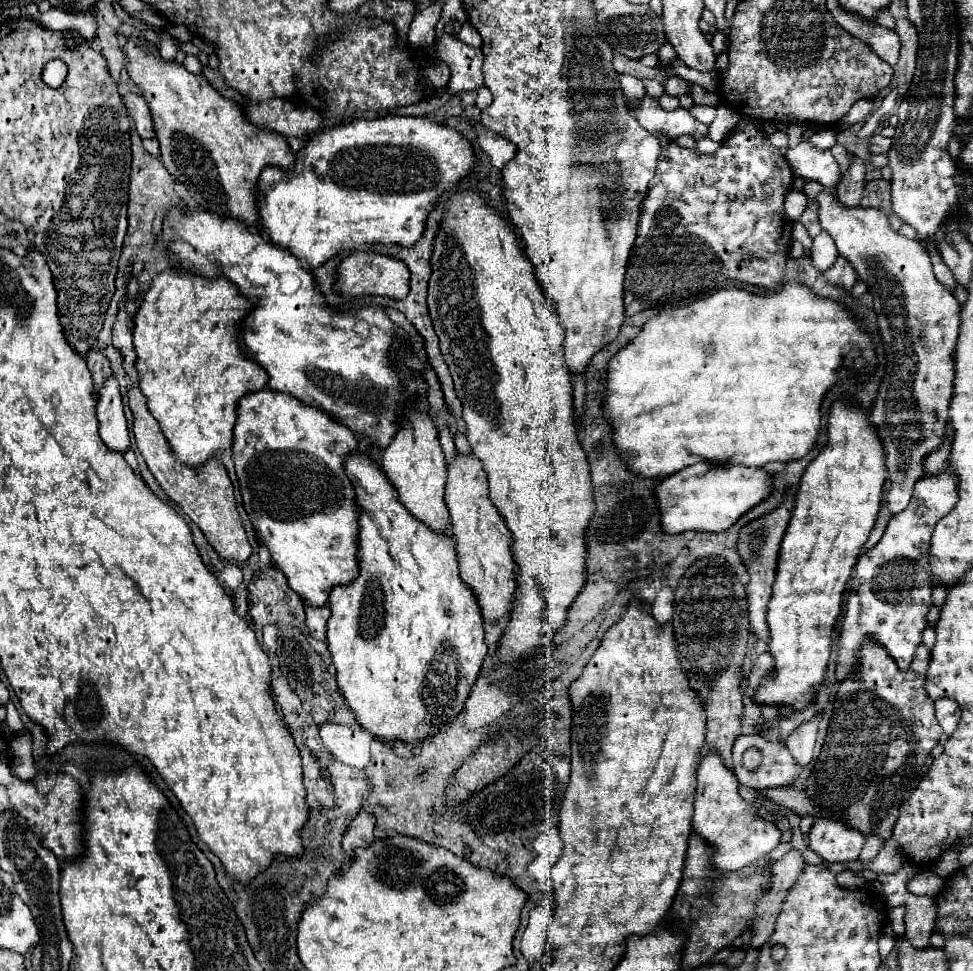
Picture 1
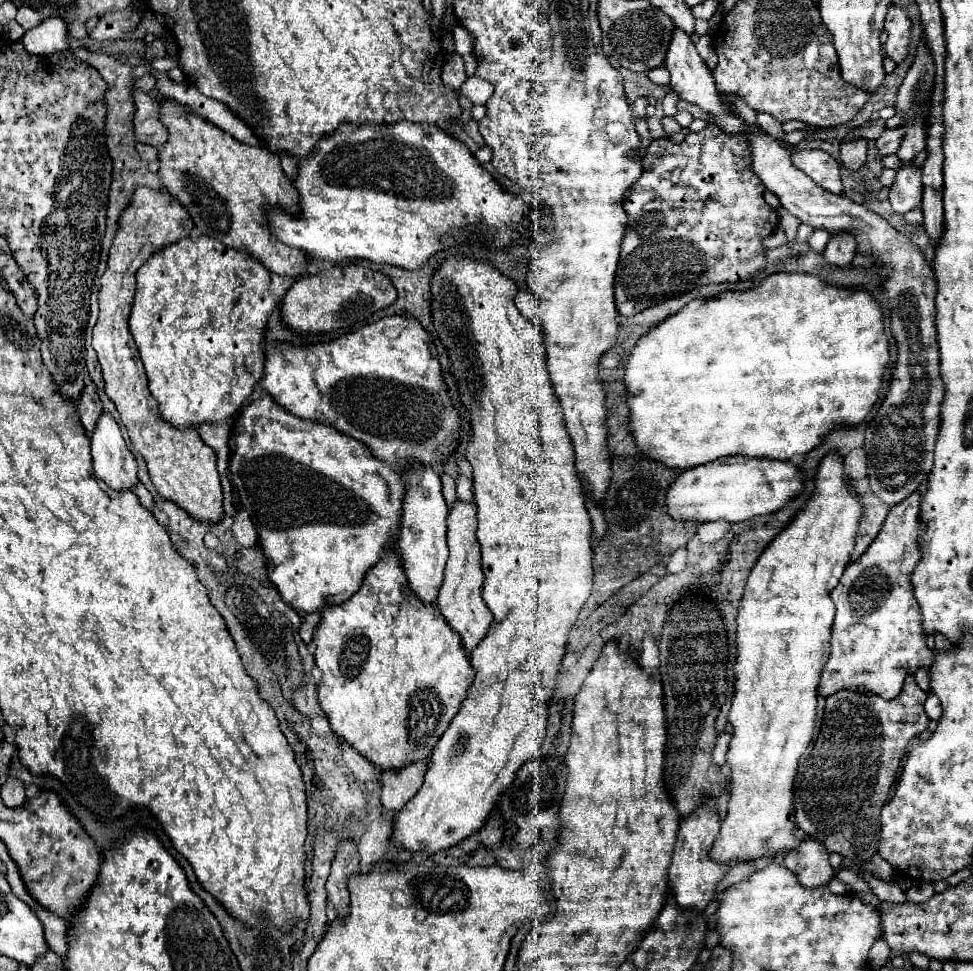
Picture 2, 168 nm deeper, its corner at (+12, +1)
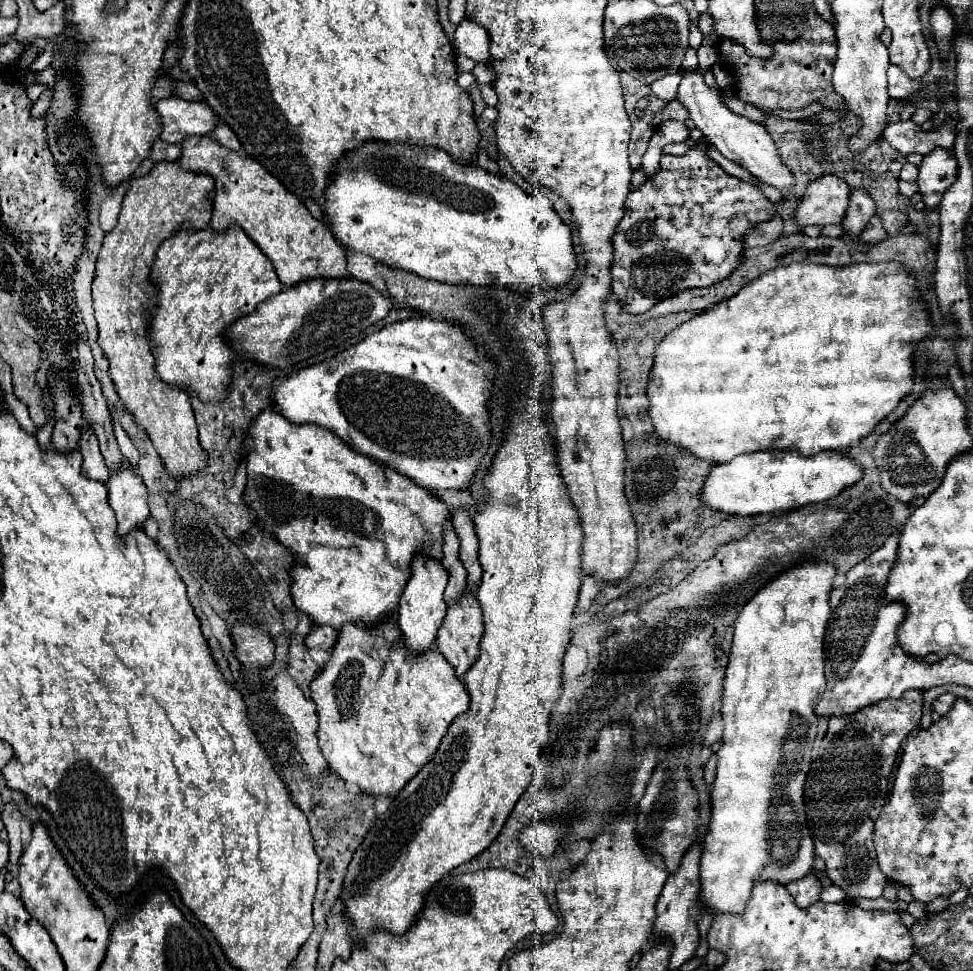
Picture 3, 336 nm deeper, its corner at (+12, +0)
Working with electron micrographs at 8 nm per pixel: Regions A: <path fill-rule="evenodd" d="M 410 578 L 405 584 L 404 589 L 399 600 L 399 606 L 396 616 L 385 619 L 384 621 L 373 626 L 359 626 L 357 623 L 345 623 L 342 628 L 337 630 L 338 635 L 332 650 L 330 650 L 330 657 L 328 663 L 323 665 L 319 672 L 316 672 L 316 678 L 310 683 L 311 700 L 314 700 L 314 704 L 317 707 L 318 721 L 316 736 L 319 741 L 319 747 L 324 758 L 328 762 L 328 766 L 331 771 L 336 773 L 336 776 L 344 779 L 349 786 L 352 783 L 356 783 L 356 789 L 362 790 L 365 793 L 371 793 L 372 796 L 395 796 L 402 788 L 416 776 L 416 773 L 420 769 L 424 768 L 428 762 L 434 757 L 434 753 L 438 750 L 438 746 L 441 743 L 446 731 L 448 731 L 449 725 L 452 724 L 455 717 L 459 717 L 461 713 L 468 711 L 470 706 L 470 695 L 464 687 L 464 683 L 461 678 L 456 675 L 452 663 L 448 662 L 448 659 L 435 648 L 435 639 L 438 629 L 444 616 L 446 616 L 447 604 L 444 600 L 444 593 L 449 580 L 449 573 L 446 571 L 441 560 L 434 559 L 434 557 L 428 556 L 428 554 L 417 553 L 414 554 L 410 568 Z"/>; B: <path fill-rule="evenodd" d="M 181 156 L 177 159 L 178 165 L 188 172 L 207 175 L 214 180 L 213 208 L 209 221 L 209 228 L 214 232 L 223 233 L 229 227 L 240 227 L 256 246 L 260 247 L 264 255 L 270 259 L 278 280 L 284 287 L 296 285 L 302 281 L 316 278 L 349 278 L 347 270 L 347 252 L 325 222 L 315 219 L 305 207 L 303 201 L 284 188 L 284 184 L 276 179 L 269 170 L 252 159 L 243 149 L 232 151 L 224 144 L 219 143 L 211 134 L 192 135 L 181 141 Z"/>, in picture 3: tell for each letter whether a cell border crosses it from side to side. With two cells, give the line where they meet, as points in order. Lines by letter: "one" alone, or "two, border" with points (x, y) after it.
A: two, border (396, 616), (403, 641), (409, 648), (419, 652), (433, 647)
B: one

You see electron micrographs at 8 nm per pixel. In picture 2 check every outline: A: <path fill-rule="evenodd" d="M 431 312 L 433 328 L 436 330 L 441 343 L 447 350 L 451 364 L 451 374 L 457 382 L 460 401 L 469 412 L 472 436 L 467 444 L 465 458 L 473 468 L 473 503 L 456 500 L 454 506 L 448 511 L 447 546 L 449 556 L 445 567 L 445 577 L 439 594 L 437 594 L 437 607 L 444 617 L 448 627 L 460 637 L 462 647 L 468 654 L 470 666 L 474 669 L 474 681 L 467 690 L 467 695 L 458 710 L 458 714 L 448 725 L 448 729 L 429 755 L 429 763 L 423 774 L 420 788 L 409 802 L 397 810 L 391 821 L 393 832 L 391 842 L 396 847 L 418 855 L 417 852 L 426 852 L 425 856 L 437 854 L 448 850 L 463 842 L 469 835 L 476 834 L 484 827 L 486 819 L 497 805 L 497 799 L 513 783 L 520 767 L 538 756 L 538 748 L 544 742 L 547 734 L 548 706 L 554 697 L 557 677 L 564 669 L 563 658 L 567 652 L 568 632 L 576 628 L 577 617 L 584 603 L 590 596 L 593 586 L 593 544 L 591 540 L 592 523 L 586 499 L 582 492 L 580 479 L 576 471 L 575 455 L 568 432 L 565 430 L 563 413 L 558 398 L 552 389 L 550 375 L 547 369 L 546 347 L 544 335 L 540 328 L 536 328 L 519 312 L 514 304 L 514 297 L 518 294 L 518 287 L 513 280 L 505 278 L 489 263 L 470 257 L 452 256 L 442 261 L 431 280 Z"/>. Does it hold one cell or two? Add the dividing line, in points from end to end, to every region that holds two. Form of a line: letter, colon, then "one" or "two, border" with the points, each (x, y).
A: two, border (473, 502), (475, 537), (484, 575), (480, 593), (492, 618), (483, 637), (467, 653)

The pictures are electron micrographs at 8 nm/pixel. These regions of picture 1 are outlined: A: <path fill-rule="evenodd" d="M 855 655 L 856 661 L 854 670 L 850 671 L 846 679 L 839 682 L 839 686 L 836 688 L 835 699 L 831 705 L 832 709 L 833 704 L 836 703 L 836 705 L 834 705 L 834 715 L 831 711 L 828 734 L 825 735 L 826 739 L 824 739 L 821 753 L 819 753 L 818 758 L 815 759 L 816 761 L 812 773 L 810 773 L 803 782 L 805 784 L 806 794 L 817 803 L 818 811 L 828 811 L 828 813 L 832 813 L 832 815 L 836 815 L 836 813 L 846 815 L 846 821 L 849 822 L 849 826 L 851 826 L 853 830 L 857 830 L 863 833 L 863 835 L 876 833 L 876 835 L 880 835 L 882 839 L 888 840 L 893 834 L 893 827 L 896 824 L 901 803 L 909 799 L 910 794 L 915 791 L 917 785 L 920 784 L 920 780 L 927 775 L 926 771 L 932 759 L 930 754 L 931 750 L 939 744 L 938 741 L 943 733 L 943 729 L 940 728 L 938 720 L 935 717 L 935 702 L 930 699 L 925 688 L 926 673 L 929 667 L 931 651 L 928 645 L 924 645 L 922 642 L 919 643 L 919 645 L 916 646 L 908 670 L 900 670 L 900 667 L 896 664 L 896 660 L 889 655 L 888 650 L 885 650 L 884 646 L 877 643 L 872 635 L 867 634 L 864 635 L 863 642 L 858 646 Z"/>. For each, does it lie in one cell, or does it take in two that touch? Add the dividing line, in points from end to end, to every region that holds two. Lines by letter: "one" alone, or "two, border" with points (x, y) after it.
A: one

